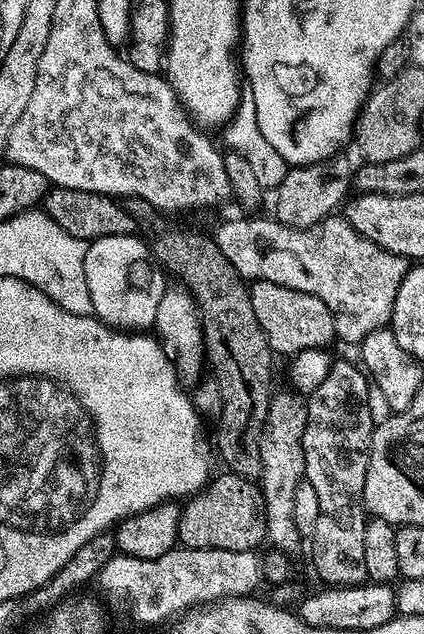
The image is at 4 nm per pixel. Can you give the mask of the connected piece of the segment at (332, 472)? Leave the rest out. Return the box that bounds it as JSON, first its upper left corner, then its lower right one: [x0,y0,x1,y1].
[304,360,374,586]

